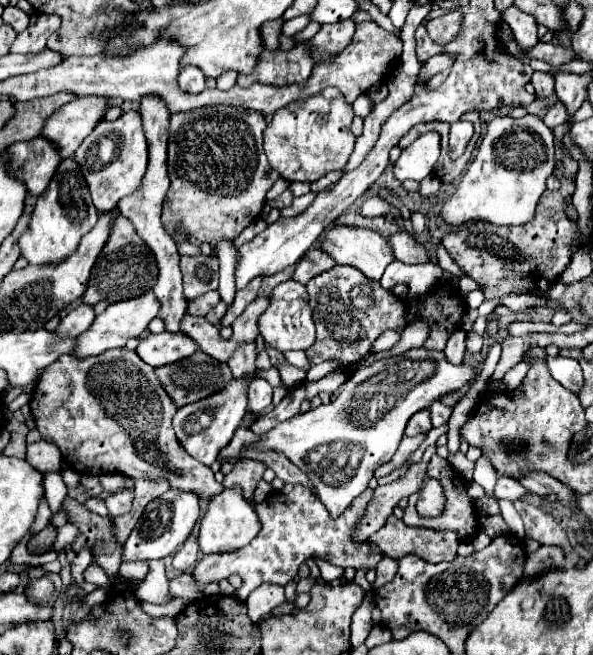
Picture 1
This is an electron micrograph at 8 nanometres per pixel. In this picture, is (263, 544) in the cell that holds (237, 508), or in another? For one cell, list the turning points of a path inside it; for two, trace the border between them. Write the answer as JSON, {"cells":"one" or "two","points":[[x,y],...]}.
{"cells":"two","points":[[200,555],[229,553],[249,545],[254,540],[254,537],[258,536],[261,529],[260,518],[256,513],[254,505]]}

